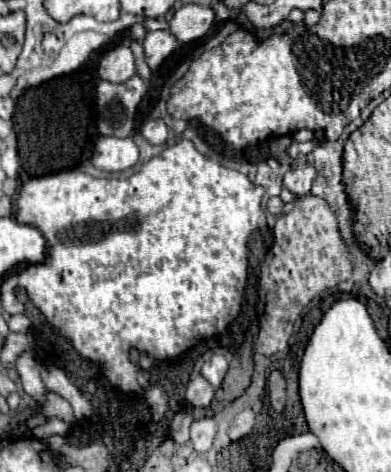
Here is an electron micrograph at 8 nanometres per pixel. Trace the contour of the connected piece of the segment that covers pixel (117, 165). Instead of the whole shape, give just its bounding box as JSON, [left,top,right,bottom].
[92,136,138,172]

